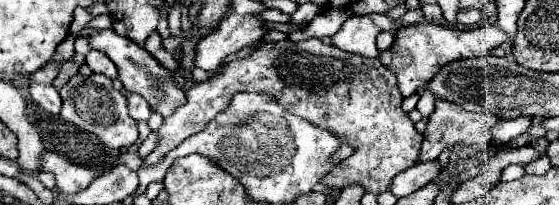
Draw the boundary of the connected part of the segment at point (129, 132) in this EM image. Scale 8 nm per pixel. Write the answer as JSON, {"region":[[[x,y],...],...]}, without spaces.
{"region":[[[75,75],[61,89],[61,97],[63,97],[61,117],[65,121],[81,127],[83,131],[95,135],[99,139],[99,143],[103,143],[111,149],[123,149],[123,147],[131,147],[137,141],[137,123],[131,121],[131,117],[127,113],[127,99],[125,99],[125,95],[121,95],[119,91],[113,89],[111,79],[107,79],[103,75],[91,75],[91,77]]]}

